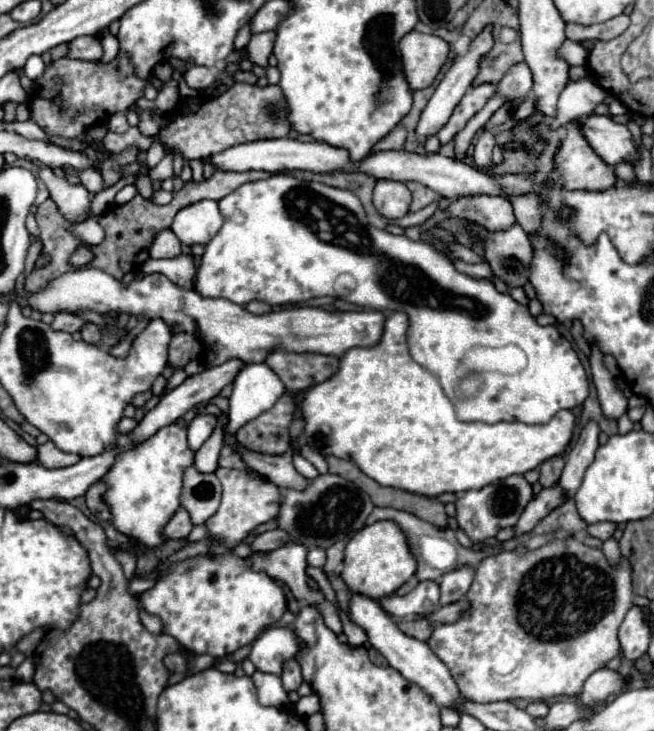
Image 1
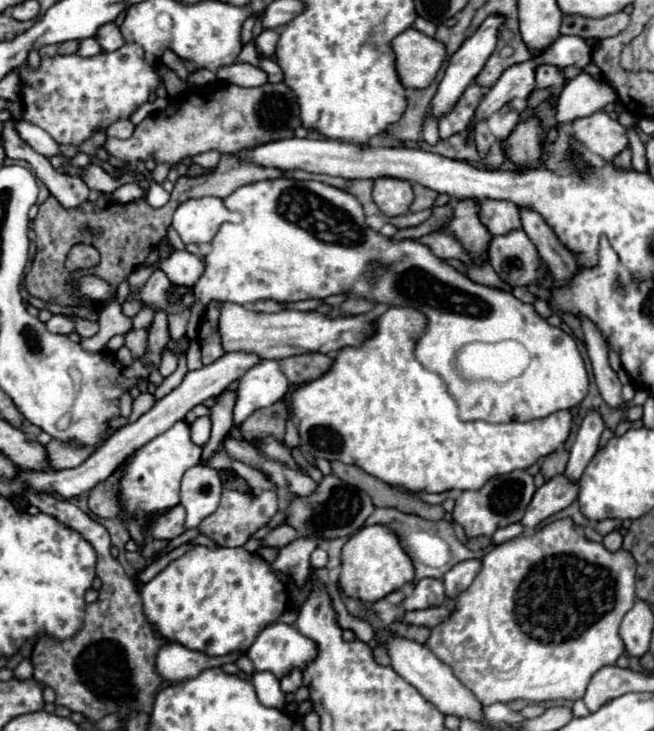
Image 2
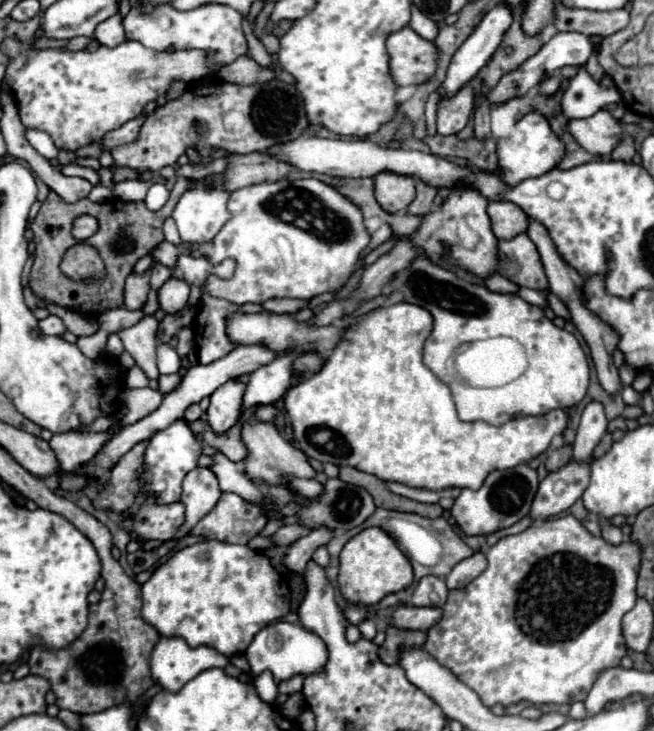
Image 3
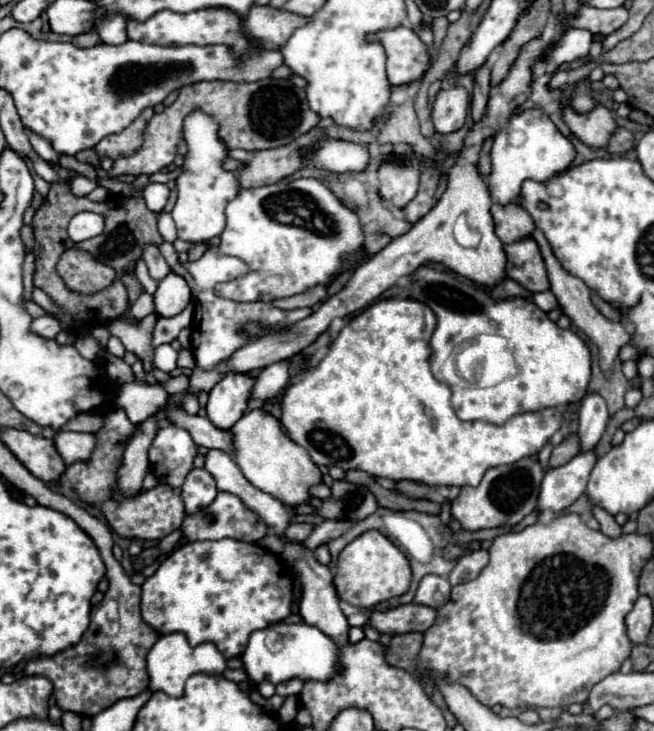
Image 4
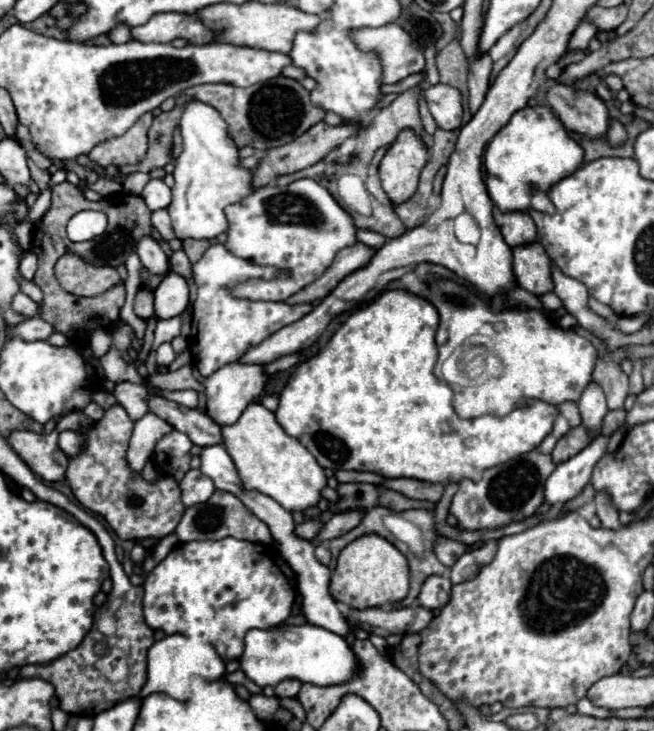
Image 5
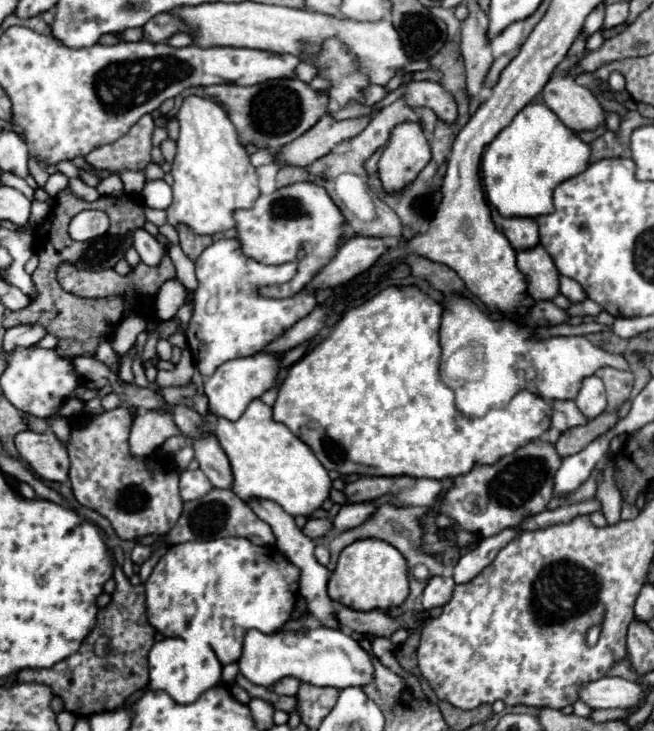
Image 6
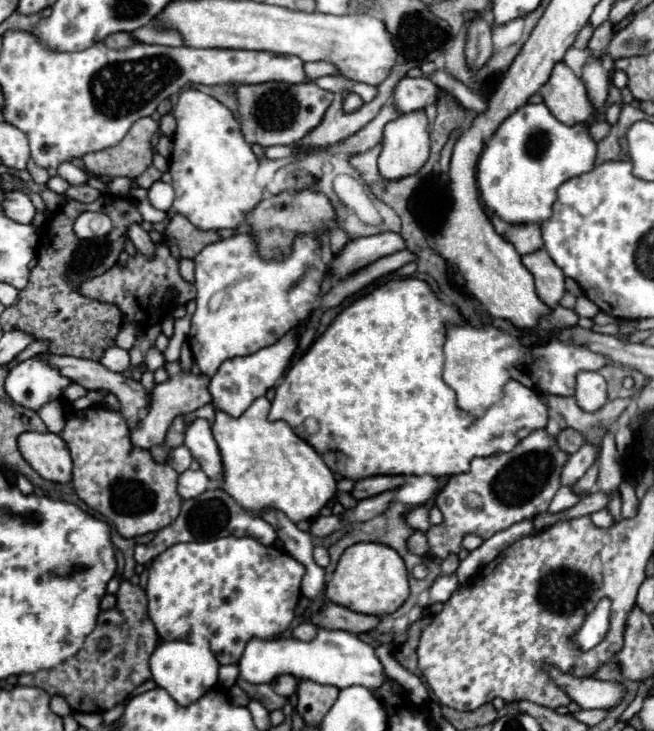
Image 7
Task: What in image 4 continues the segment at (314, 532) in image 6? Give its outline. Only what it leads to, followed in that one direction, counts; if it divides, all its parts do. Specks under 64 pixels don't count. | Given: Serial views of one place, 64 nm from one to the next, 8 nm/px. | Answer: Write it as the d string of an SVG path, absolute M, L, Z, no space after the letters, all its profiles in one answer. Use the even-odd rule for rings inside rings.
M290 524L290 526L286 528L286 532L284 532L282 538L284 538L286 542L298 544L298 542L302 542L310 532L312 532L312 526L310 526L310 524Z

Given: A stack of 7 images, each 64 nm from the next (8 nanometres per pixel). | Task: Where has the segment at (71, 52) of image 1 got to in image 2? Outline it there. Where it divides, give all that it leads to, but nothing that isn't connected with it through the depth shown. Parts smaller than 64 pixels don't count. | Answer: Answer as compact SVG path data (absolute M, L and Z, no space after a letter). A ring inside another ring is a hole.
M84 38L84 40L80 40L80 48L78 48L78 56L98 56L102 52L102 48L100 48L100 44L98 44L98 40L94 40L94 38Z

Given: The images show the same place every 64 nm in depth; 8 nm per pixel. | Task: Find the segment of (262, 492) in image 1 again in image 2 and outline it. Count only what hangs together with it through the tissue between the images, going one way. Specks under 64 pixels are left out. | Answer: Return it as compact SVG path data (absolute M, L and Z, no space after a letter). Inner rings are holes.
M224 486L222 490L222 500L218 510L204 518L202 524L198 526L202 534L210 536L218 546L226 546L226 548L236 548L236 546L244 546L246 540L262 526L268 524L268 520L278 512L278 494L274 490L264 490L260 494L254 492L240 492L236 488L228 488Z

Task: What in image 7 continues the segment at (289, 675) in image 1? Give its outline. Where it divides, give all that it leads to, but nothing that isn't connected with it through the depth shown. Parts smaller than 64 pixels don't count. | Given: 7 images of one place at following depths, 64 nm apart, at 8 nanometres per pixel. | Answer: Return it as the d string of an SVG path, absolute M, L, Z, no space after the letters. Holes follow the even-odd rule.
M280 676L280 678L276 678L274 682L272 682L272 688L274 688L274 692L276 694L280 694L280 696L292 696L294 692L296 692L296 688L298 688L298 678L294 678L294 676Z

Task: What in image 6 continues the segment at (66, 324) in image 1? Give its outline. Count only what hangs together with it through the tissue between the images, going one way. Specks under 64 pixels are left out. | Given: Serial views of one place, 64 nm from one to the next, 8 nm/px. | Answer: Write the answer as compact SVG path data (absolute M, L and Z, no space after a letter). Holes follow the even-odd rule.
M18 324L6 330L4 336L4 350L10 352L16 346L32 346L38 344L46 336L46 328L42 324Z

